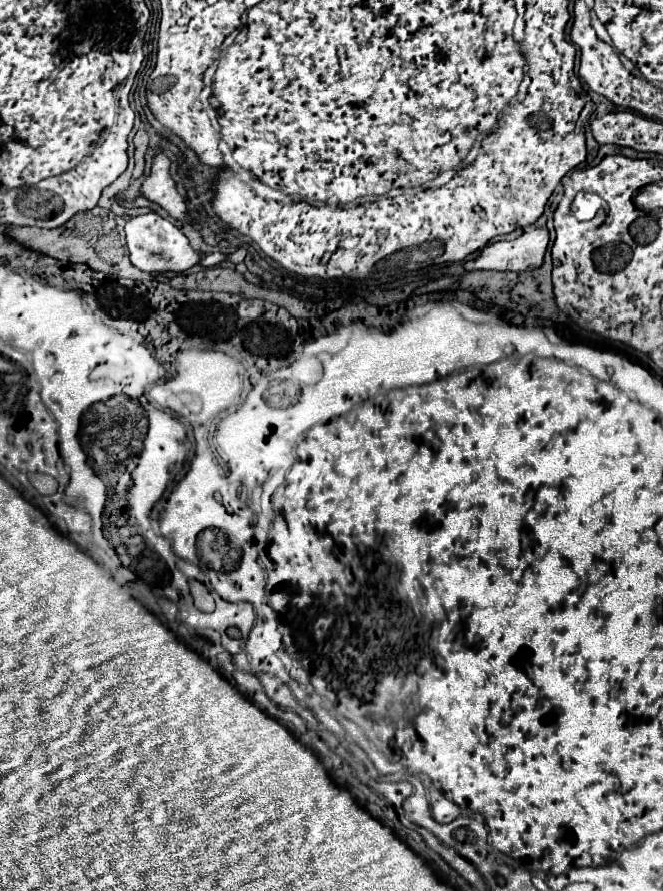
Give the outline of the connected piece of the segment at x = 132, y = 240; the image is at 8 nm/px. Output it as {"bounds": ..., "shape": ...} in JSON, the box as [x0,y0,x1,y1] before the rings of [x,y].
{"bounds":[125,212,245,274],"shape":[[[155,212],[141,214],[141,216],[127,220],[125,234],[127,234],[127,248],[131,252],[131,262],[133,262],[133,266],[137,266],[143,272],[177,272],[177,274],[181,274],[199,262],[201,262],[201,266],[217,266],[223,260],[239,264],[239,262],[243,262],[243,256],[245,256],[245,250],[239,250],[235,254],[211,252],[205,258],[199,258],[199,254],[195,250],[191,250],[185,234],[179,228],[175,228],[169,220],[161,218]]]}

